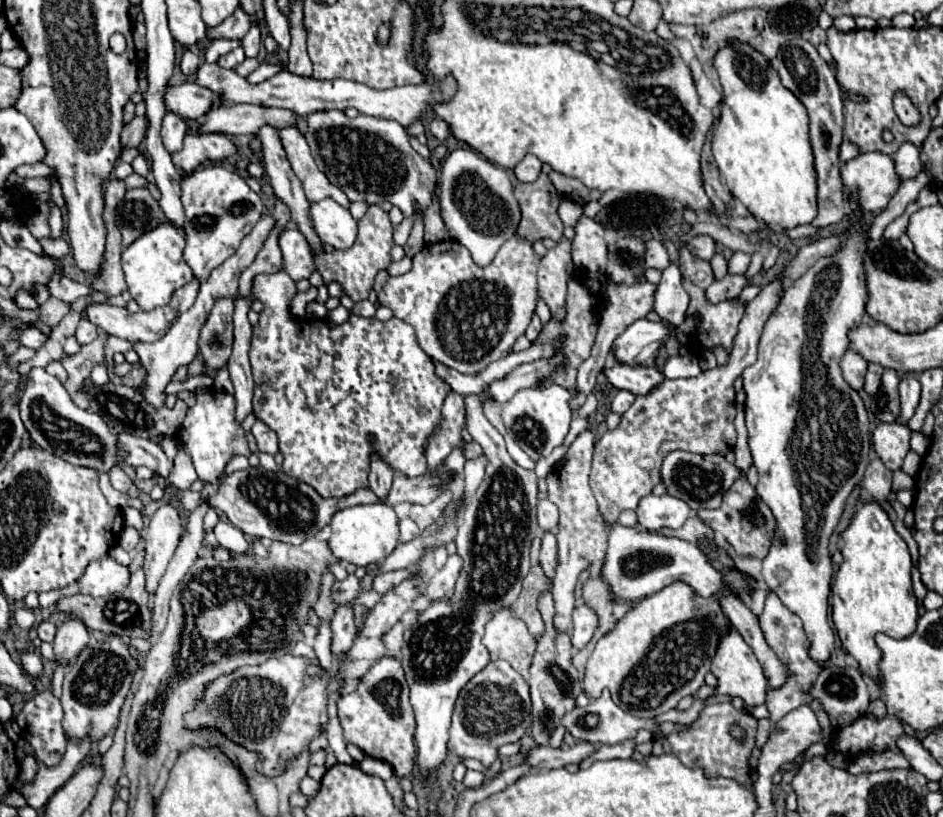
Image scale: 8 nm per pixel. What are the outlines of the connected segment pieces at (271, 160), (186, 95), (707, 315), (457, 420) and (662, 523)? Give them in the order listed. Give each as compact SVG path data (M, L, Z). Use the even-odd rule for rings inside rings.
M264 125L264 127L258 131L258 137L262 139L262 147L264 147L264 167L266 167L266 173L268 173L268 177L270 177L274 195L288 205L290 215L292 215L292 221L298 225L298 229L300 229L300 231L304 233L304 237L308 239L314 257L316 257L316 255L322 255L322 253L324 253L324 243L322 243L322 239L318 239L318 235L316 235L316 231L314 231L314 225L310 223L310 213L308 213L310 201L306 199L304 189L302 189L302 183L300 183L300 179L294 175L294 171L292 171L292 167L290 167L290 163L288 163L288 159L286 159L286 153L284 153L284 149L282 149L282 143L280 143L280 137L278 137L276 129L270 127L270 125Z
M188 81L184 85L172 87L168 85L164 91L164 105L170 113L176 113L182 119L200 119L206 115L206 111L214 105L216 95L194 81Z
M684 279L682 283L690 295L688 313L698 313L702 317L700 325L696 329L696 337L694 337L694 343L700 349L700 353L704 349L712 349L716 345L722 345L726 351L730 351L732 339L738 331L738 323L742 319L746 305L738 305L734 301L724 301L724 303L712 305L706 301L704 291L700 287L696 287L688 279Z
M450 391L442 405L442 421L438 431L434 431L426 445L426 461L428 473L438 473L444 467L446 455L454 451L454 447L462 449L466 459L476 459L482 455L482 447L478 443L466 443L462 439L462 429L466 427L466 409L464 401L456 391Z
M646 495L640 499L636 515L638 523L648 531L664 527L678 529L692 515L692 509L688 503L682 503L682 499L674 499L672 495Z

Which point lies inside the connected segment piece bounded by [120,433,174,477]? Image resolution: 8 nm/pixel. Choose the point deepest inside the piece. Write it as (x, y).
(141, 451)

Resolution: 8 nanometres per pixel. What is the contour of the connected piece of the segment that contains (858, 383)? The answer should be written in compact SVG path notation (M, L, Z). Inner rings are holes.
M848 351L840 363L844 379L850 383L850 387L854 387L856 391L860 391L864 387L864 375L866 375L866 367L868 361L858 355L856 351Z

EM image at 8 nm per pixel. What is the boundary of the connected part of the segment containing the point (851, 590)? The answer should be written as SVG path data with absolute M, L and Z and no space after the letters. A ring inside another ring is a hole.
M864 503L842 533L842 539L844 561L832 583L832 621L842 647L858 661L860 671L880 683L878 663L882 651L878 651L874 641L876 633L906 639L916 631L918 603L912 591L908 545L894 531L892 521L878 503Z

